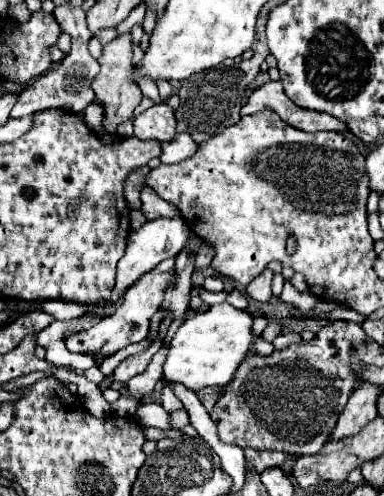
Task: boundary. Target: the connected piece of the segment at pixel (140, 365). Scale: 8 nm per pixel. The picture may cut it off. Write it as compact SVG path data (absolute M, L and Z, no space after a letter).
M157 336L147 352L141 352L141 354L137 354L137 356L131 356L131 358L123 360L123 362L115 368L113 378L115 378L117 382L129 382L133 376L143 374L143 372L147 370L149 362L151 362L153 354L155 354L159 348L161 348L161 346L159 346L159 336Z

